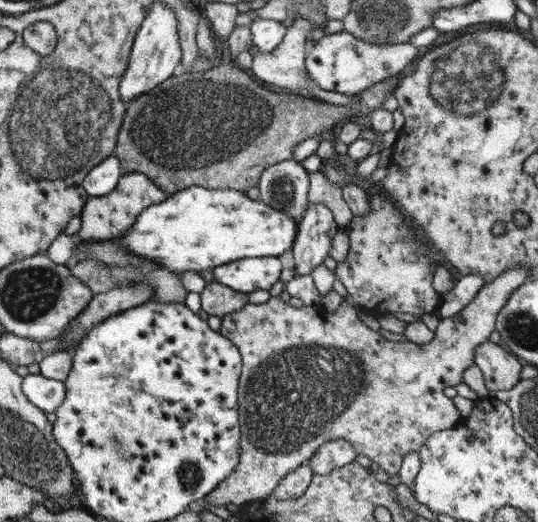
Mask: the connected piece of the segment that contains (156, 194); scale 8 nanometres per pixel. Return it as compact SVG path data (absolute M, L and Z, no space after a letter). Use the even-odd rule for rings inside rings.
M124 173L108 195L90 197L87 200L81 211L81 228L77 234L82 240L112 240L129 230L143 209L159 204L167 196L147 175Z

